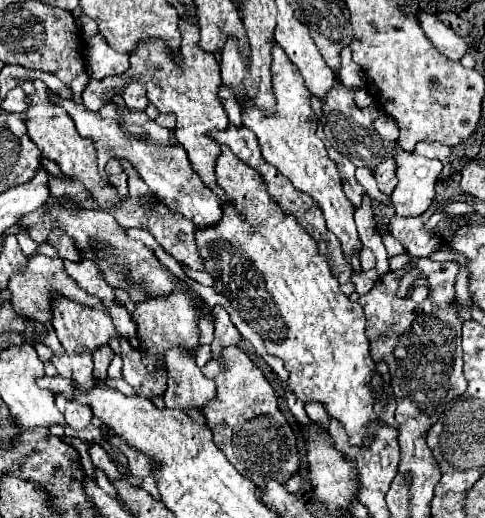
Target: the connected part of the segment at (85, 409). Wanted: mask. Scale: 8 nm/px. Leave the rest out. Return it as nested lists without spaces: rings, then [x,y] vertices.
[[[68,402],[66,404],[66,410],[64,410],[64,416],[66,416],[66,422],[74,428],[74,430],[82,430],[90,424],[90,418],[92,418],[92,408],[88,404],[74,404],[74,402]]]

